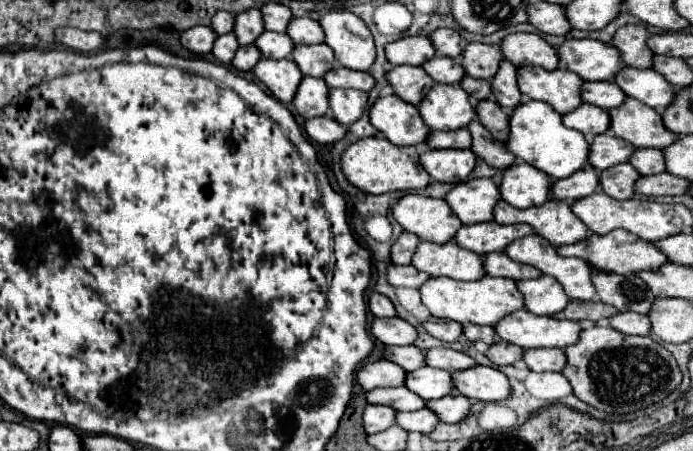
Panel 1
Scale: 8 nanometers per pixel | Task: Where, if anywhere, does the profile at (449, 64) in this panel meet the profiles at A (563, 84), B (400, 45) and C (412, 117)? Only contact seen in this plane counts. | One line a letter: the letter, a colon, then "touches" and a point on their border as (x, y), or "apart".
A: apart
B: touches (427, 60)
C: apart

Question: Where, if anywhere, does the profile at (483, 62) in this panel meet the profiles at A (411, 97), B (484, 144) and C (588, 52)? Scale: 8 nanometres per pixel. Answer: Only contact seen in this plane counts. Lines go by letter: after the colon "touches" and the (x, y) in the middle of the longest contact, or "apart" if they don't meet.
A: apart
B: apart
C: apart

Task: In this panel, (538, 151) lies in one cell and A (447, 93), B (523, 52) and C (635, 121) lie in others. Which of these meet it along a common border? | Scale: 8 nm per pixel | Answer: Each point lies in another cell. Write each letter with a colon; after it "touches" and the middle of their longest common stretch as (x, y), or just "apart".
A: apart
B: apart
C: apart

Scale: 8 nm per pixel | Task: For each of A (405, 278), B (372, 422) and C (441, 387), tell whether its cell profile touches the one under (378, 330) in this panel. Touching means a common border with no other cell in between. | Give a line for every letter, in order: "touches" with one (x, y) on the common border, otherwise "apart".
A: apart
B: apart
C: apart

